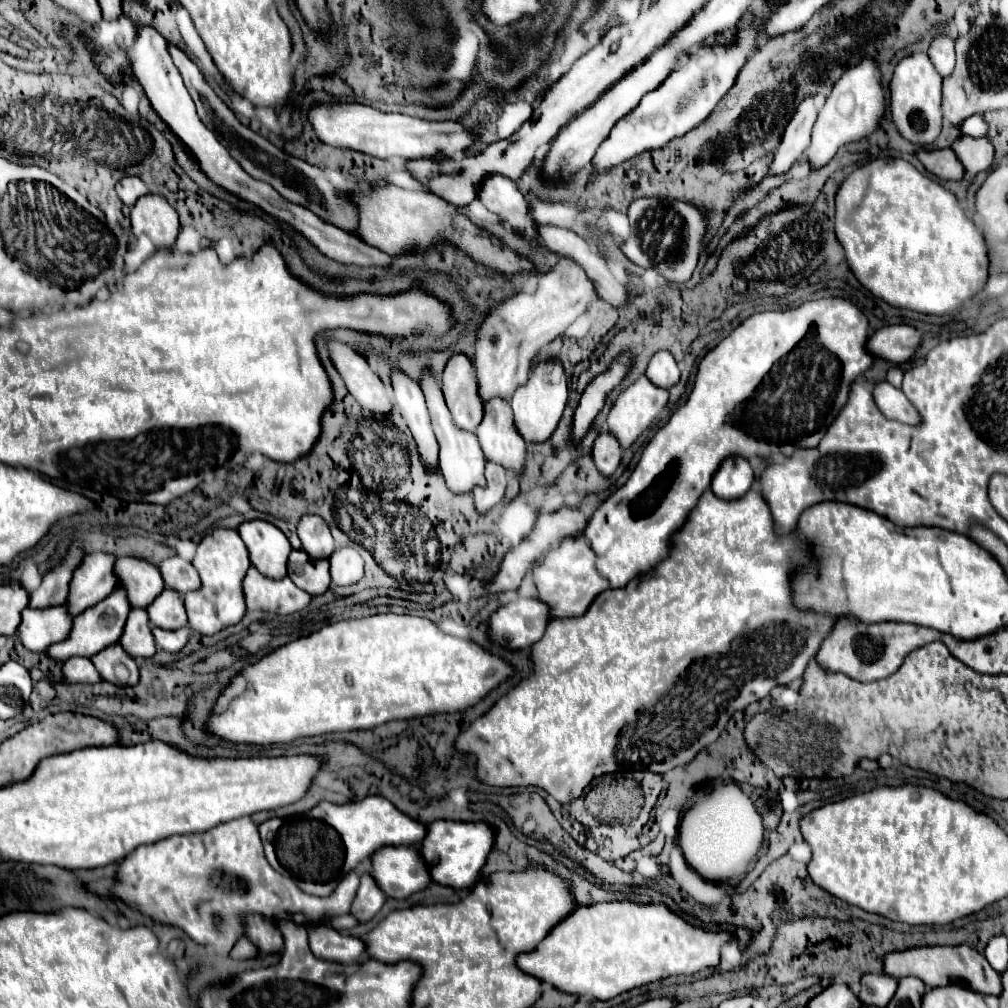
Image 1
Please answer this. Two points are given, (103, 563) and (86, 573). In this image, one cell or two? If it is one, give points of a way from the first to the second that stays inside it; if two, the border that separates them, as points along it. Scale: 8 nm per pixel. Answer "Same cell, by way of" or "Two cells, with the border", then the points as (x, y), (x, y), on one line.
Same cell, by way of (94, 572)

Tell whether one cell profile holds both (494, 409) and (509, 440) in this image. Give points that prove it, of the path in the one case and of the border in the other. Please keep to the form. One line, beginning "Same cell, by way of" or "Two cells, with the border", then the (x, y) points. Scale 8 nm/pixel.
Same cell, by way of (504, 424)

